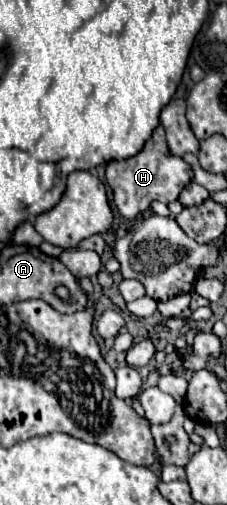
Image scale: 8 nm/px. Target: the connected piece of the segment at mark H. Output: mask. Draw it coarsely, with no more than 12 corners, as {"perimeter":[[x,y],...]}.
{"perimeter":[[156,127],[140,153],[106,165],[124,219],[176,201],[192,181]]}

